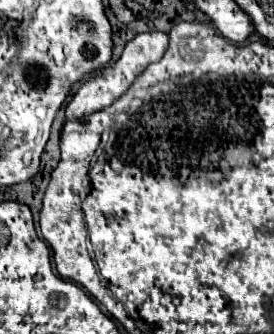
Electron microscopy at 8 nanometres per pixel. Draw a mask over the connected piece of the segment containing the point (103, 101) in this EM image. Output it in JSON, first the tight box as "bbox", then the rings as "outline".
{"bbox":[66,32,168,120],"outline":[[[144,32],[138,34],[134,40],[130,40],[124,46],[124,52],[120,56],[118,62],[114,62],[112,66],[106,66],[104,72],[92,76],[88,82],[84,82],[84,86],[72,96],[72,100],[66,104],[66,120],[84,120],[86,116],[104,110],[106,106],[114,104],[122,94],[126,94],[126,90],[134,84],[134,80],[146,70],[148,64],[158,62],[164,52],[168,48],[168,34],[166,32]]]}

